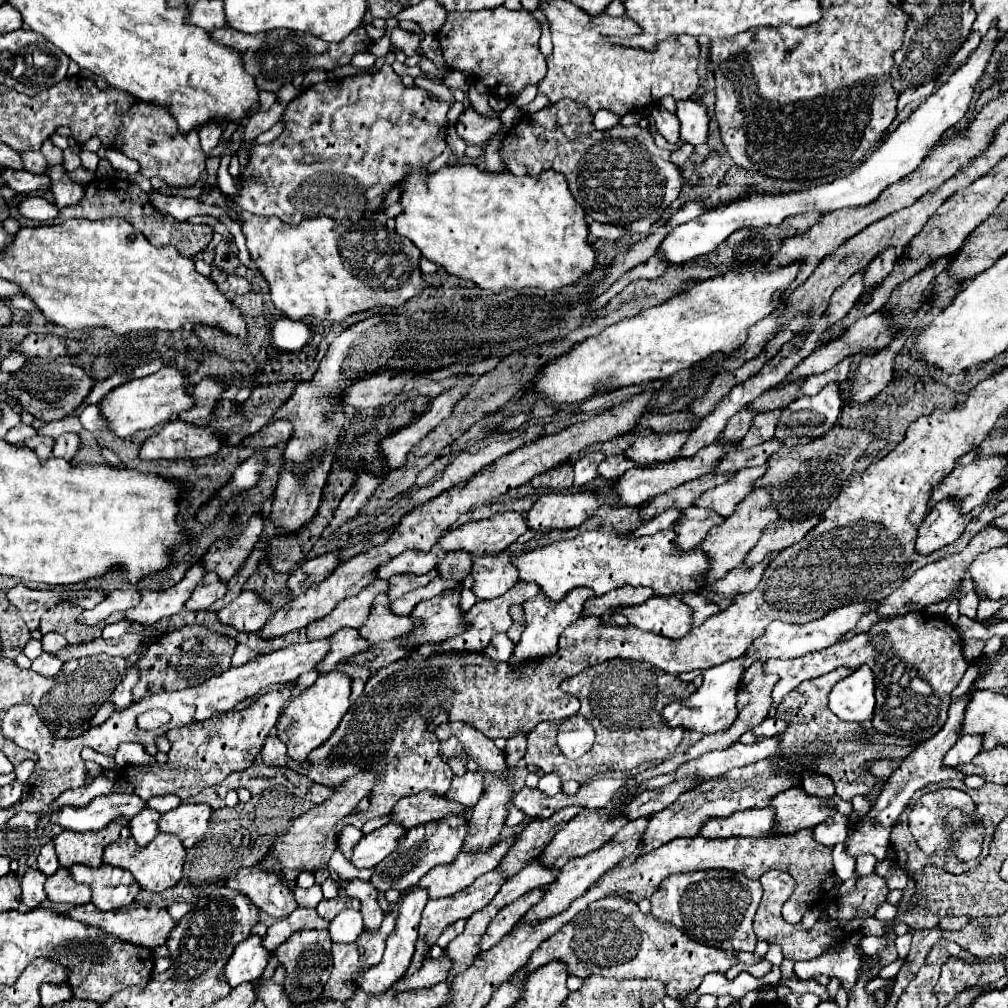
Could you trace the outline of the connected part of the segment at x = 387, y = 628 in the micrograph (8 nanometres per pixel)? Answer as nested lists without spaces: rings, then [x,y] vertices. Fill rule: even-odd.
[[[378,594],[378,598],[374,598],[374,602],[372,602],[368,620],[358,628],[358,632],[368,642],[376,644],[376,642],[386,642],[386,640],[398,638],[402,634],[408,634],[414,628],[416,628],[416,622],[410,616],[392,614],[390,606],[388,606],[388,596]]]

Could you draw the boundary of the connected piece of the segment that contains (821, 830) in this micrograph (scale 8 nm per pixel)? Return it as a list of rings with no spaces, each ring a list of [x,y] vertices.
[[[836,812],[826,822],[812,828],[812,834],[814,840],[818,840],[822,846],[836,846],[848,836],[848,818]]]

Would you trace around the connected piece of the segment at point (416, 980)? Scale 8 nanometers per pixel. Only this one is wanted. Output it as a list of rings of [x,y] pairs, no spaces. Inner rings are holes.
[[[442,954],[440,958],[426,958],[422,962],[422,968],[414,974],[404,974],[398,982],[394,982],[394,992],[410,992],[410,990],[420,990],[420,988],[430,988],[448,978],[452,970],[452,960]]]

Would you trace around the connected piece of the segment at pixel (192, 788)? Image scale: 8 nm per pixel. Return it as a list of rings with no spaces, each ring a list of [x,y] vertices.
[[[290,690],[272,692],[262,698],[258,698],[252,706],[248,706],[242,712],[228,712],[218,714],[204,722],[194,722],[176,730],[166,732],[168,740],[172,742],[172,748],[168,752],[168,764],[162,764],[158,770],[153,770],[153,764],[145,766],[124,766],[118,768],[118,778],[130,782],[134,786],[134,794],[138,794],[144,800],[150,800],[154,796],[166,796],[176,794],[182,800],[188,800],[190,796],[196,796],[202,792],[202,788],[220,784],[228,774],[246,770],[254,758],[260,754],[262,744],[274,724],[278,722],[278,716],[286,708],[286,702],[292,698]]]

